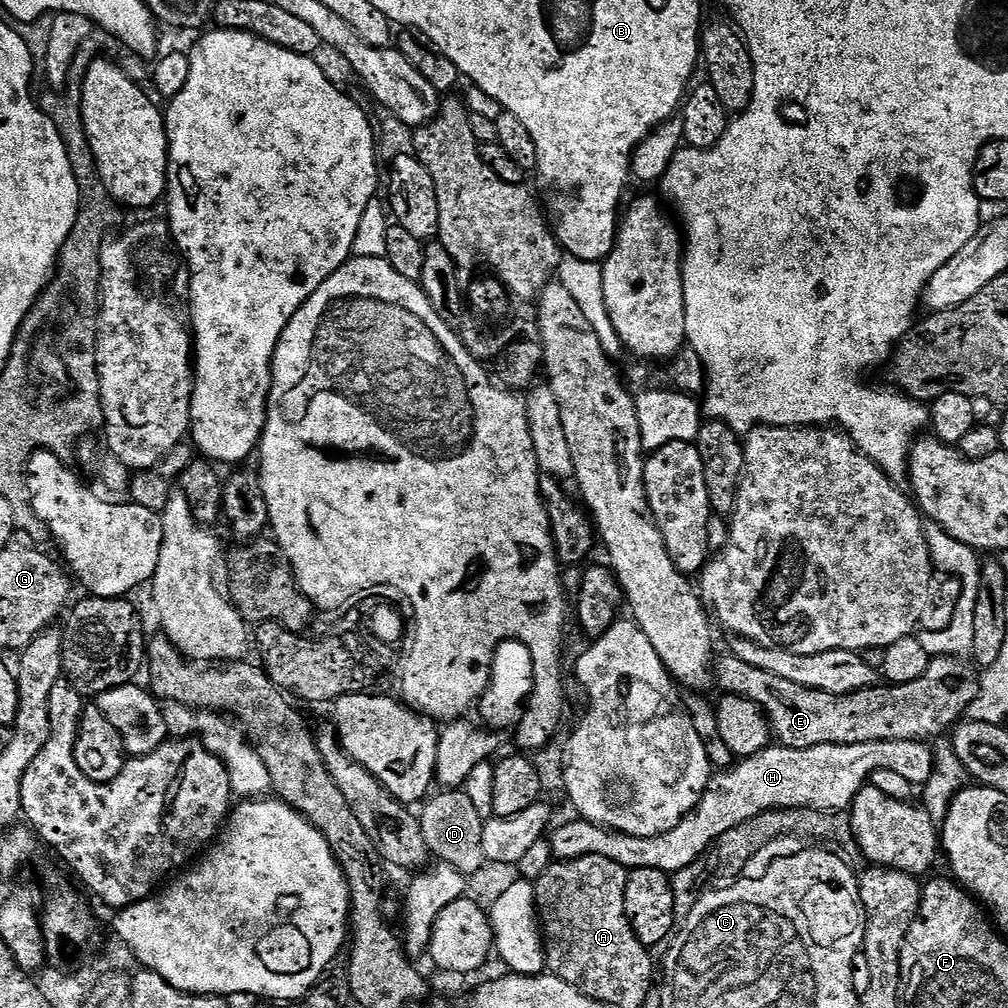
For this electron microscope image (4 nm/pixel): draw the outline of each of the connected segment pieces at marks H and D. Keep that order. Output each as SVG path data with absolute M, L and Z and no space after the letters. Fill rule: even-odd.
M882 741L856 744L823 744L822 746L807 747L806 750L774 744L758 754L743 757L727 770L717 771L708 781L707 790L699 800L698 807L690 814L684 816L683 821L674 826L673 830L662 835L632 836L613 832L603 825L590 823L583 818L555 828L549 837L549 849L557 861L577 860L580 857L600 856L616 861L620 866L632 871L634 869L662 870L669 876L689 871L694 861L705 855L717 843L717 840L733 830L734 826L757 817L758 814L771 812L782 808L808 808L819 811L847 810L856 797L878 770L892 770L894 774L901 775L913 787L920 788L931 778L935 768L935 753L923 741Z
M440 790L437 793L437 796L429 795L418 812L426 846L439 863L454 866L454 870L458 870L466 878L472 878L475 872L486 868L482 854L482 830L485 820L482 814L478 814L470 794L462 790Z

